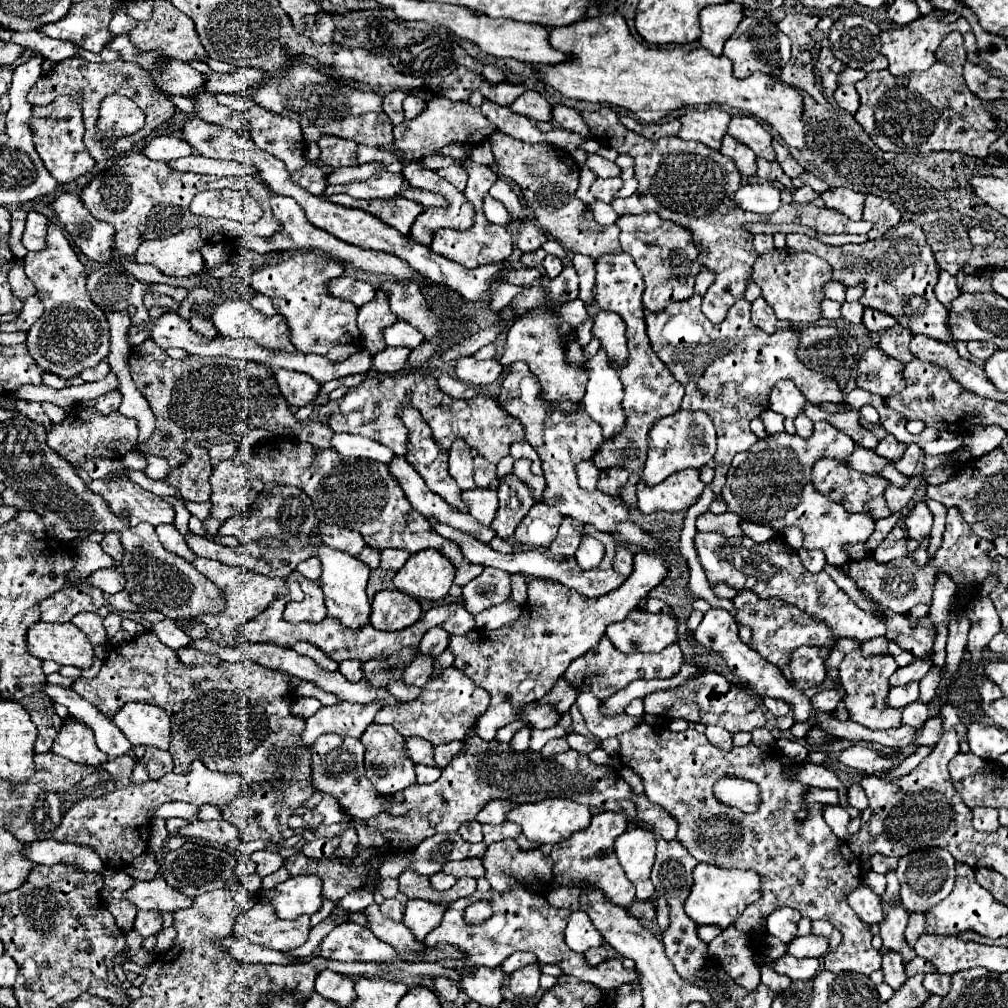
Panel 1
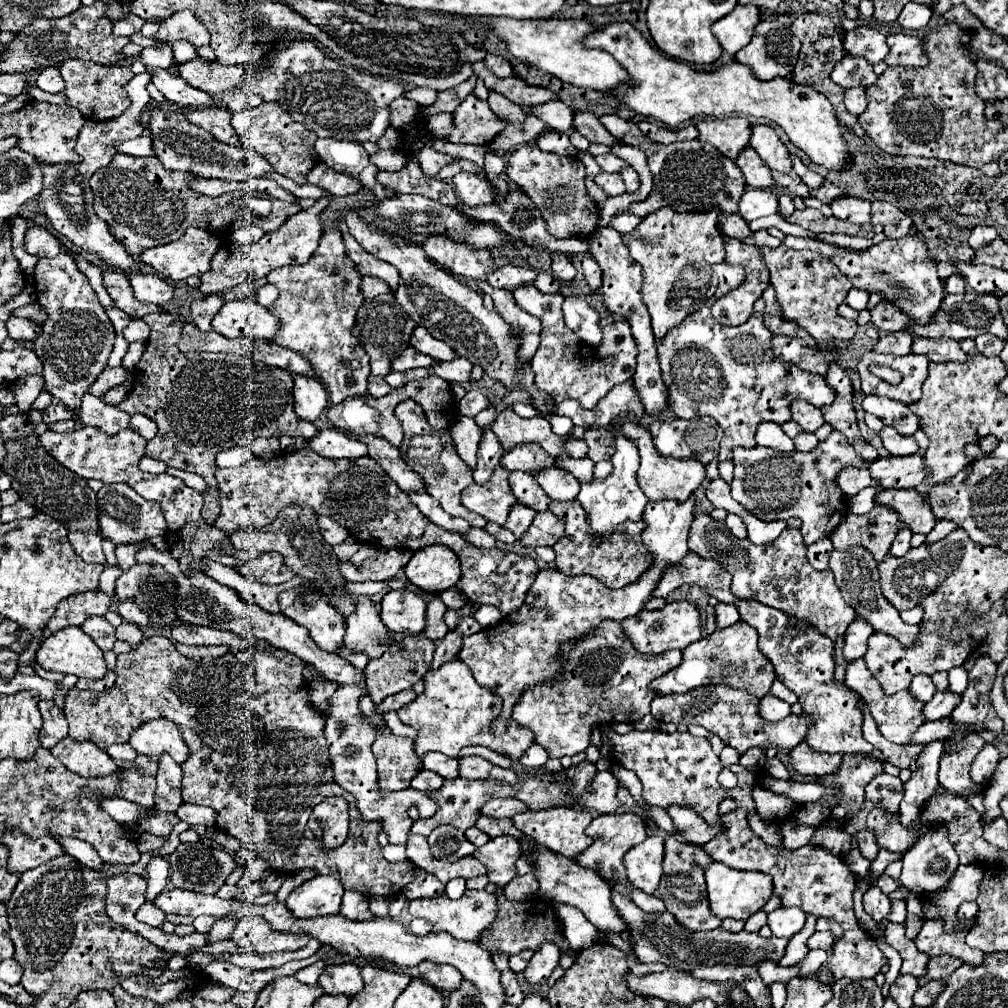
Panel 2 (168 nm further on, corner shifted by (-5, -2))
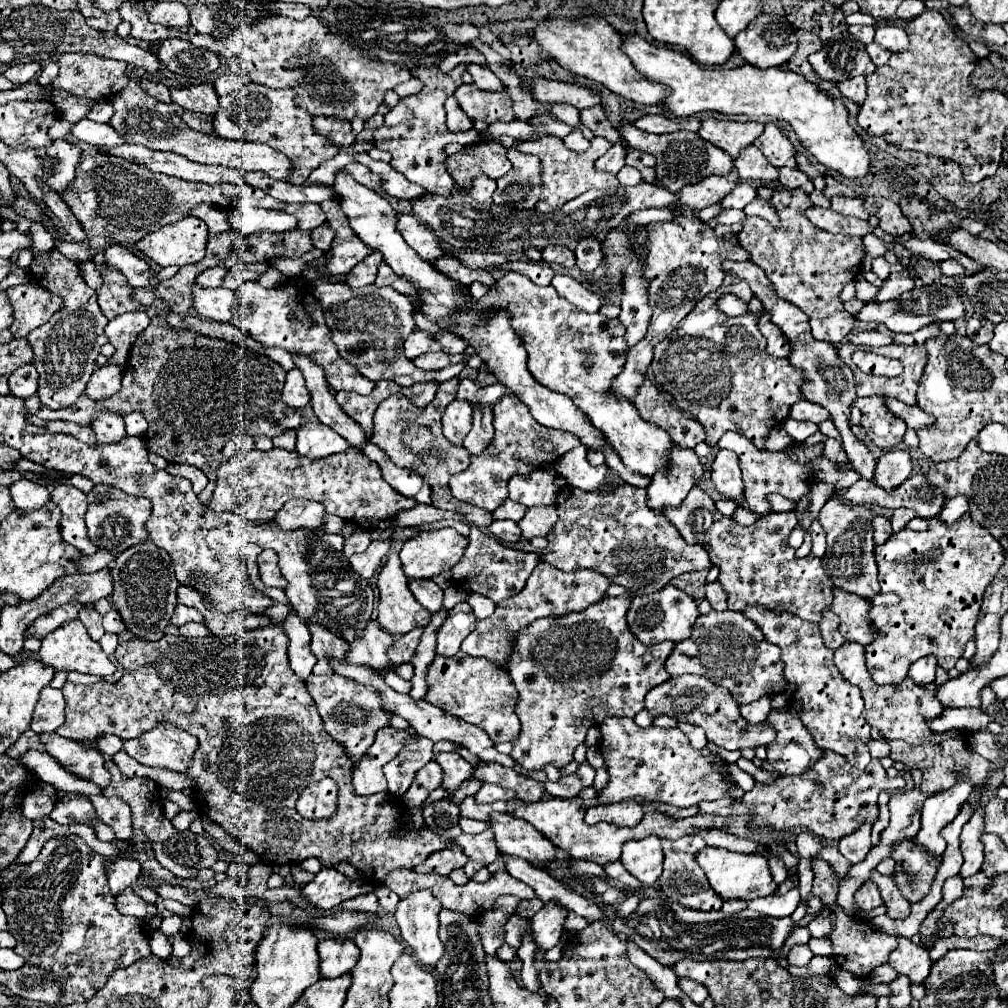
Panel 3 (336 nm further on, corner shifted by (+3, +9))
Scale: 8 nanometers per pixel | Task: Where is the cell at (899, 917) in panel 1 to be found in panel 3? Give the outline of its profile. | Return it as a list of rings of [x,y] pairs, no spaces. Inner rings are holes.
[[[897,937],[897,941],[899,941],[899,945],[889,955],[889,965],[897,973],[907,975],[913,983],[923,983],[925,977],[929,975],[929,967],[931,967],[929,951],[925,947],[911,943],[905,937]]]

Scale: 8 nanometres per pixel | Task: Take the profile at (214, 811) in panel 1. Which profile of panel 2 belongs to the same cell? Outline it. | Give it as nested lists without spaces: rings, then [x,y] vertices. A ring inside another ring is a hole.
[[[181,804],[181,808],[177,810],[177,816],[185,822],[189,822],[191,826],[197,824],[205,824],[205,826],[213,826],[215,824],[215,810],[207,808],[207,806],[197,806],[197,804]]]

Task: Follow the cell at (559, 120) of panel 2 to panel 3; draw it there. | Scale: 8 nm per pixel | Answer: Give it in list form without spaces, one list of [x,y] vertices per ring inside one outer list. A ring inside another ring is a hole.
[[[555,103],[549,107],[549,115],[571,125],[571,127],[577,127],[579,125],[579,109],[573,107],[573,105],[567,105],[567,103]]]

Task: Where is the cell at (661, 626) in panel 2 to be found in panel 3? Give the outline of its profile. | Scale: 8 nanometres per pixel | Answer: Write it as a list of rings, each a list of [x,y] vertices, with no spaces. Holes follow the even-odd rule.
[[[667,585],[657,593],[633,597],[627,611],[627,625],[643,645],[655,645],[661,641],[679,643],[691,635],[691,625],[695,623],[697,617],[699,617],[699,611],[697,611],[695,599],[683,593],[681,589]]]

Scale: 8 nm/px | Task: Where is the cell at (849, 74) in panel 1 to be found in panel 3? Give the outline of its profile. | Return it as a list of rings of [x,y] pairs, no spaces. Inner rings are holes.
[[[849,33],[825,41],[823,49],[809,57],[815,73],[827,81],[845,81],[857,75],[871,75],[877,67],[871,63],[865,45]]]

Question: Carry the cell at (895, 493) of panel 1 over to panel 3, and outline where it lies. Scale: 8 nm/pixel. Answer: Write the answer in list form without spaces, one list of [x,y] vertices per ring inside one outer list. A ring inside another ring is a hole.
[[[875,515],[873,517],[873,531],[875,531],[875,545],[883,545],[889,537],[891,537],[891,525],[889,525],[889,519],[887,517],[881,517],[881,515]]]

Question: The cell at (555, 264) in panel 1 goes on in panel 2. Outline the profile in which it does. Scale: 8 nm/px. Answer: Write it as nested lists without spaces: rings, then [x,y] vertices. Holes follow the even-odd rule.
[[[553,252],[551,258],[553,258],[553,264],[551,264],[553,276],[559,278],[561,282],[571,282],[571,280],[575,278],[577,270],[575,270],[575,266],[571,264],[569,256],[567,256],[567,254],[561,254],[561,252]]]

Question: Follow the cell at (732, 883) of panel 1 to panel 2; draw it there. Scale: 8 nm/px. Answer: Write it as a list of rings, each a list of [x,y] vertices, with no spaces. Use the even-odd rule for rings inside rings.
[[[713,862],[711,866],[707,866],[705,878],[707,878],[711,912],[719,918],[747,920],[751,914],[755,914],[757,910],[761,910],[767,904],[767,900],[771,898],[771,892],[773,892],[773,880],[769,874],[735,870],[735,868],[721,864],[721,862]]]

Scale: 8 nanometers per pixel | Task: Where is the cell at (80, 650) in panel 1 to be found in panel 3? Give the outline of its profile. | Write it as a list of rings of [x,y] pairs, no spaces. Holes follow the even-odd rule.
[[[79,619],[67,621],[67,625],[61,625],[59,629],[51,631],[47,637],[41,639],[39,661],[43,665],[59,669],[59,671],[79,671],[79,673],[93,673],[93,675],[101,675],[101,677],[115,673],[115,665],[109,661],[109,657],[105,655],[101,645],[95,643],[87,635],[87,631],[85,631],[85,627],[81,625]]]

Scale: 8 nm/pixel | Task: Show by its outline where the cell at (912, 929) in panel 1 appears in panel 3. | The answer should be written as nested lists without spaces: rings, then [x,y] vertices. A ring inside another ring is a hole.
[[[873,871],[871,881],[877,883],[877,887],[881,891],[881,897],[887,905],[887,915],[889,917],[903,919],[903,917],[911,915],[911,903],[901,895],[901,891],[899,891],[893,877],[885,877],[885,875],[879,875],[877,871]]]

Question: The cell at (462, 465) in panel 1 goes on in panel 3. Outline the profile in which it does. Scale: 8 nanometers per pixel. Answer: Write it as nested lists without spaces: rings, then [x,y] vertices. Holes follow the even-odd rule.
[[[451,401],[443,413],[443,435],[453,443],[461,445],[471,429],[473,405],[467,401]]]

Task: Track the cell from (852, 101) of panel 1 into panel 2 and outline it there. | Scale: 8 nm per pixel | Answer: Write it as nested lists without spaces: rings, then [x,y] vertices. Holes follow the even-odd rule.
[[[851,88],[845,90],[845,106],[851,114],[859,116],[865,112],[867,108],[867,100],[865,100],[865,88]]]

